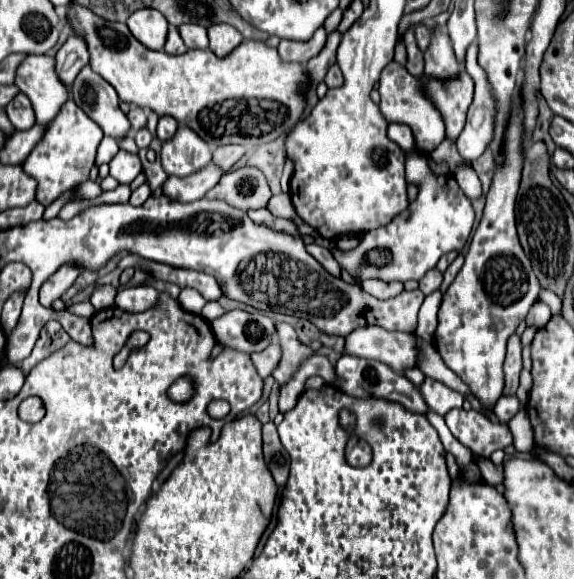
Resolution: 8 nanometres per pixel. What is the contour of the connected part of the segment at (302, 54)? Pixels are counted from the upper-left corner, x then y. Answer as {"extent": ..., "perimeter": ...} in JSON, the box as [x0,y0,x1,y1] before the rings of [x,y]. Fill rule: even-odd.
{"extent":[279,29,327,63],"perimeter":[[[317,29],[315,37],[311,37],[311,41],[281,41],[279,43],[279,55],[283,61],[287,63],[307,63],[311,57],[317,57],[321,53],[321,49],[325,47],[327,41],[327,31],[325,29]]]}

